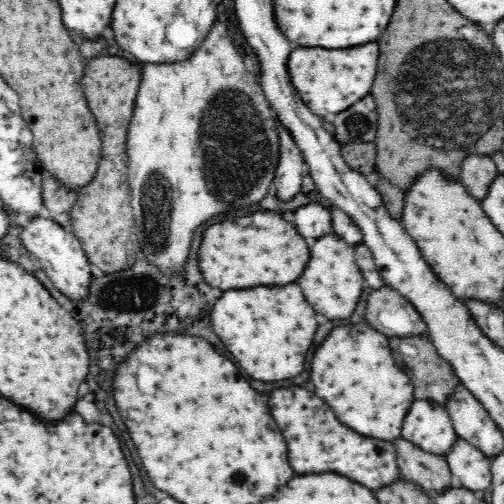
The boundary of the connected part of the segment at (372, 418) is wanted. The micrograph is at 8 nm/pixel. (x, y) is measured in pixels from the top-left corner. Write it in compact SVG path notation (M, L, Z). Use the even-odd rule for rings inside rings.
M356 324L350 328L336 328L312 358L314 392L336 414L336 418L358 434L396 441L400 437L408 406L416 399L408 376L396 366L392 358L391 339L381 332Z

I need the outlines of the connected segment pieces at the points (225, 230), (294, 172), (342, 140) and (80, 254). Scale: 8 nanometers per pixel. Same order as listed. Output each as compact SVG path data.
M258 212L236 222L216 224L208 228L200 246L200 266L206 282L224 292L294 284L306 270L308 260L310 248L294 224L272 212Z
M277 122L280 134L280 158L272 188L276 198L290 202L301 190L304 174L307 172L301 150L296 146L288 130Z
M370 96L330 119L334 130L332 139L341 146L350 143L372 143L375 140L378 112Z
M36 218L22 227L20 237L24 246L37 258L37 264L40 264L40 268L44 270L56 290L60 290L72 302L82 302L88 298L93 277L89 258L72 231L66 230L53 220Z

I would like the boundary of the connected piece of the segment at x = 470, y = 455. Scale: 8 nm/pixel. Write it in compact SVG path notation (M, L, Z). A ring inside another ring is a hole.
M458 438L445 457L456 484L474 493L490 488L492 460L486 458L482 451Z

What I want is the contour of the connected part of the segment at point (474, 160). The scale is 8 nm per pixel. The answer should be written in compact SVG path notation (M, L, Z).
M468 156L462 162L462 174L460 174L460 184L472 198L484 200L488 196L488 190L498 176L496 165L490 156Z

